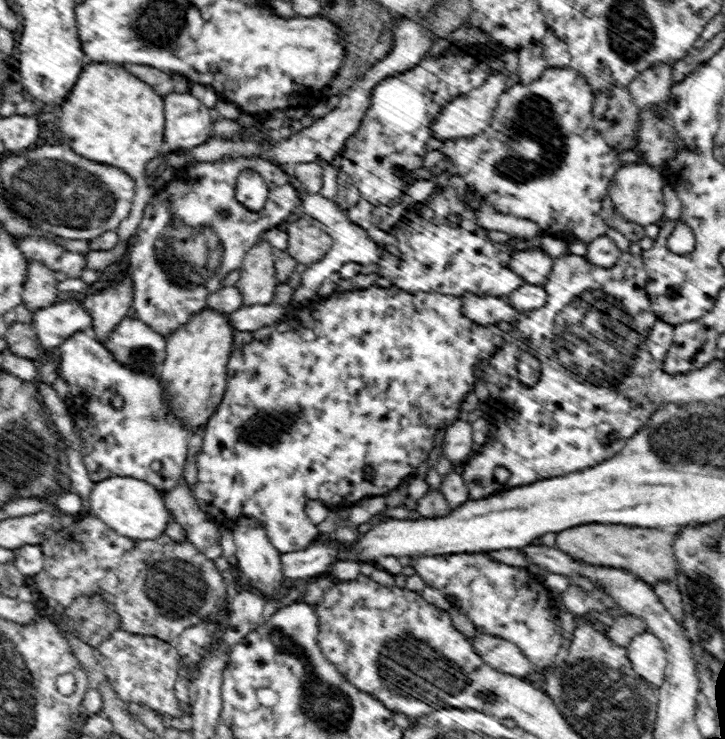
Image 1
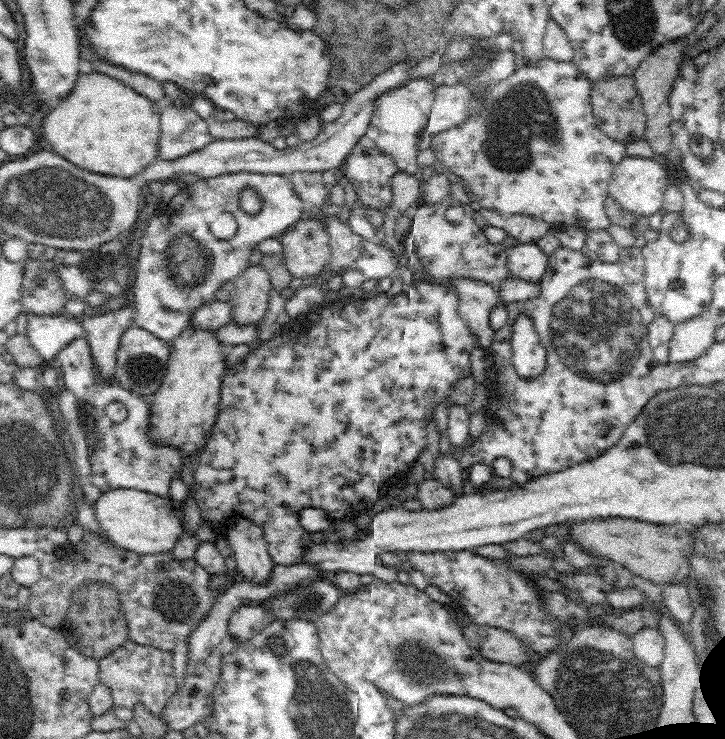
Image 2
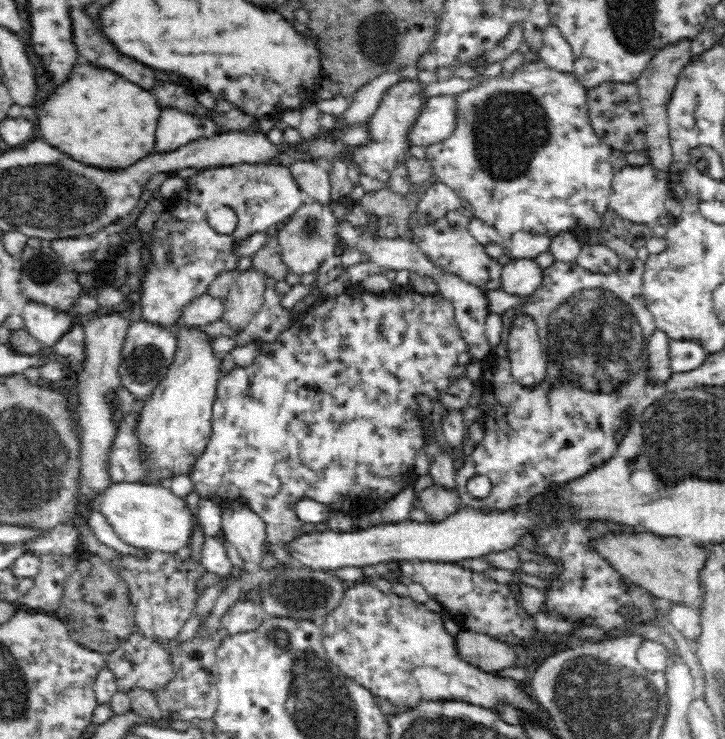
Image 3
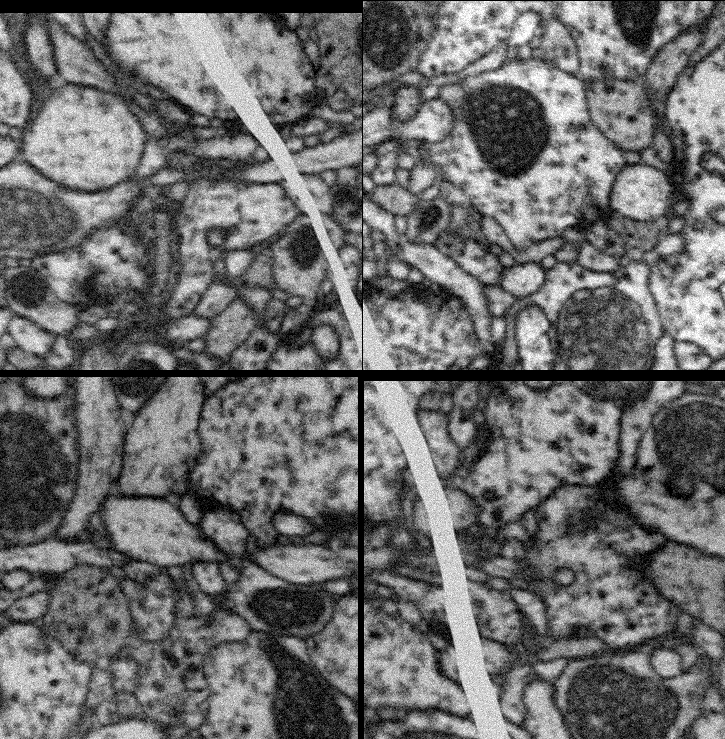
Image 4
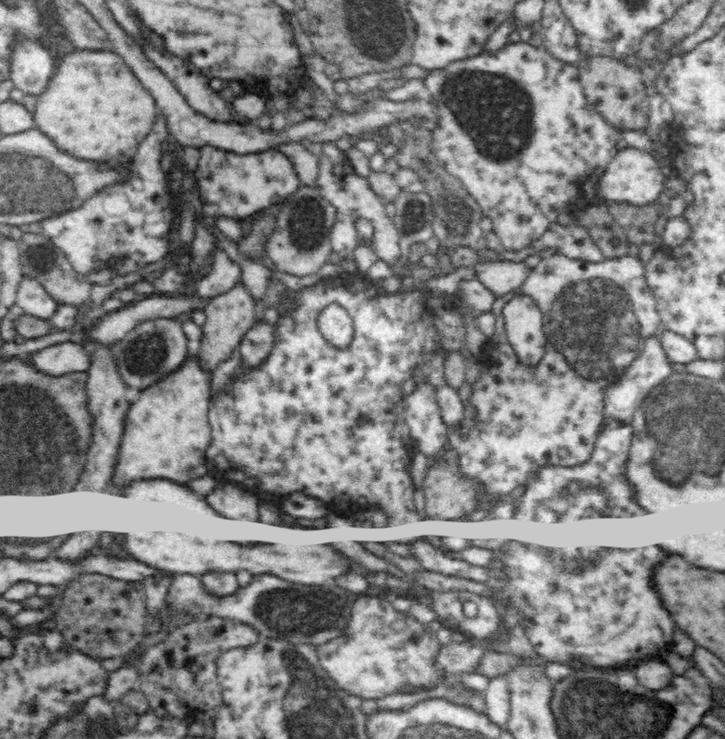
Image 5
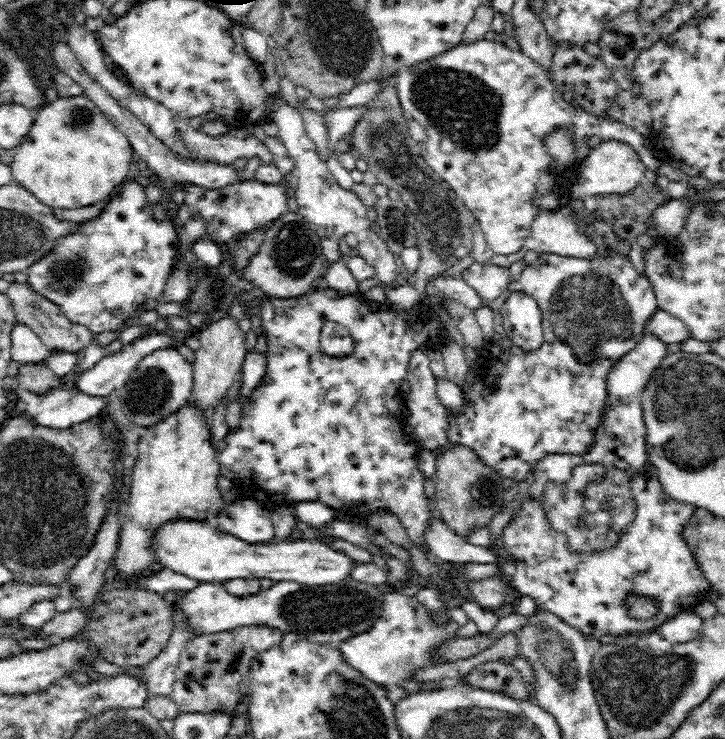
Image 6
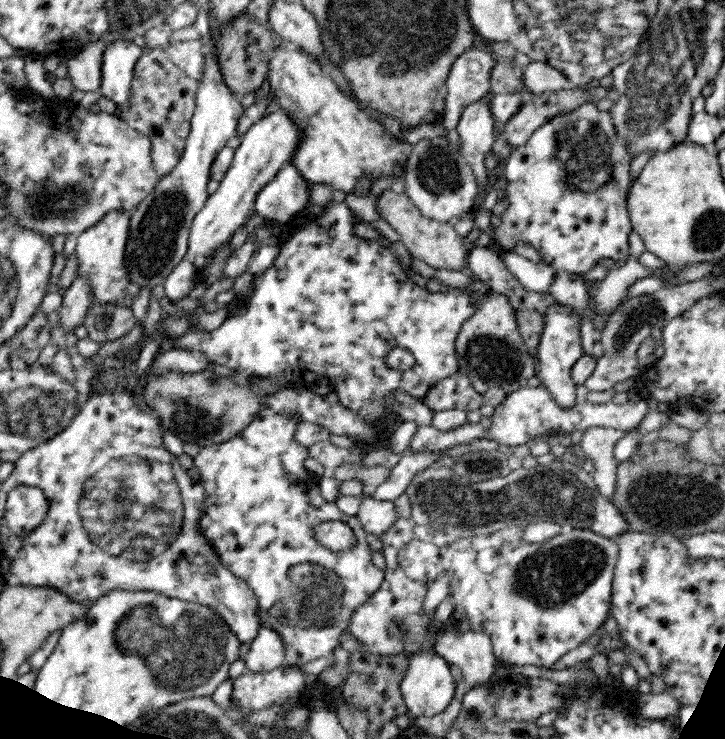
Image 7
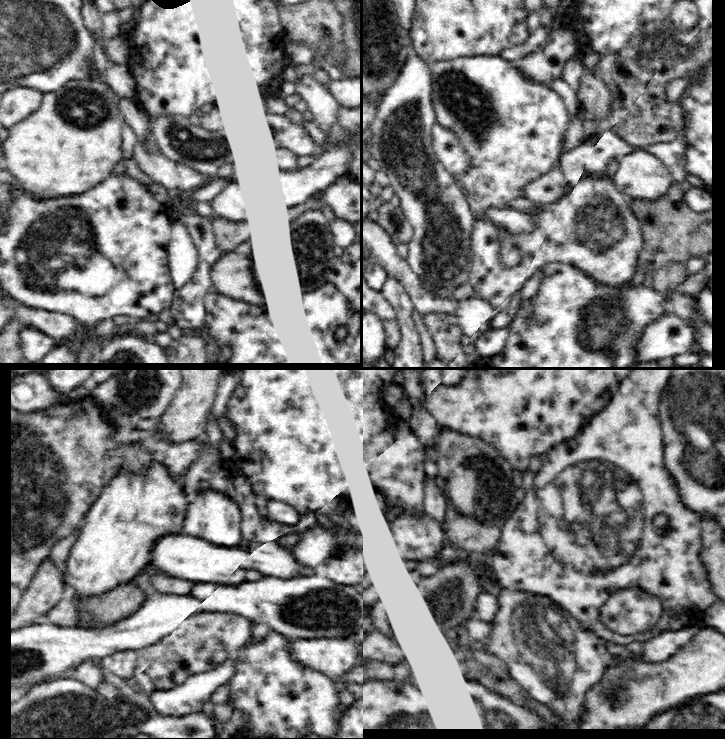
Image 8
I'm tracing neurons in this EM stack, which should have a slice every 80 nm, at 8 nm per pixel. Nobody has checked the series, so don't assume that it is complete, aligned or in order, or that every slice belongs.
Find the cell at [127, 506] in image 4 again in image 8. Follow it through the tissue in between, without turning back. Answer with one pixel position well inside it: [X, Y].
[192, 559]

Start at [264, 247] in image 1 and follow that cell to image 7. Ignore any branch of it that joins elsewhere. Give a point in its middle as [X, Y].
[435, 243]

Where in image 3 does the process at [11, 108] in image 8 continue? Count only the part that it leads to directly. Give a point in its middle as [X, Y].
[18, 72]

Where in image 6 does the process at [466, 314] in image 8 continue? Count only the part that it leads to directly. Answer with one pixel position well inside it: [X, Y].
[491, 282]

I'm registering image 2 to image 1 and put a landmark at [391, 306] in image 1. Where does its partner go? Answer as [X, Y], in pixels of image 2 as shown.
[390, 315]

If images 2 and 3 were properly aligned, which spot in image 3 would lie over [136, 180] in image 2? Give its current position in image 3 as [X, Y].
[137, 171]

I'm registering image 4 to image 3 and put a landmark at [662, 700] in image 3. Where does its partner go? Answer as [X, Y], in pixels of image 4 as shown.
[674, 706]

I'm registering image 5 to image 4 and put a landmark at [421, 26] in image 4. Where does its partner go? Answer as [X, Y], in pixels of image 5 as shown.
[414, 17]

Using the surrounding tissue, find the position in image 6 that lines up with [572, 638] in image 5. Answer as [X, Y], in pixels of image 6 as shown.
[596, 602]

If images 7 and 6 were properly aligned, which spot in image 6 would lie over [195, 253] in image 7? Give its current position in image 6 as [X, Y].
[335, 572]

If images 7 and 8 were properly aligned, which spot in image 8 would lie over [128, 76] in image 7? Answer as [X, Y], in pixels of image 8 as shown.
[177, 691]

